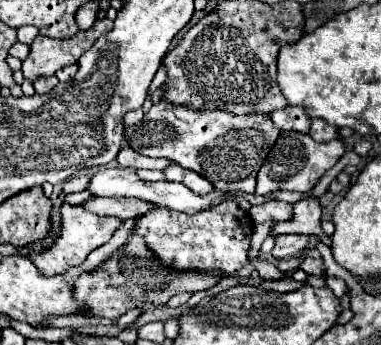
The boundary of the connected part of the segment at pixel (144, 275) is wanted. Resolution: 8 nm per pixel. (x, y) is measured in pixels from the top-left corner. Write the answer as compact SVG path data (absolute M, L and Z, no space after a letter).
M132 237L128 239L120 249L116 249L110 259L92 275L82 275L74 283L74 295L90 307L92 317L106 317L106 319L116 319L122 313L140 307L144 301L152 301L156 305L166 303L172 295L182 293L182 291L204 291L214 287L220 281L220 277L214 275L202 275L202 273L174 273L172 269L160 267L160 261L152 255L144 239Z

